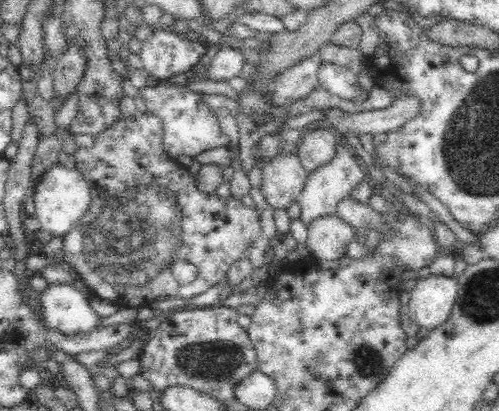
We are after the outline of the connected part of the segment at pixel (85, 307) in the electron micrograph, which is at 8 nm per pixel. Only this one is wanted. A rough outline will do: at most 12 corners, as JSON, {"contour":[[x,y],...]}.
{"contour":[[68,283],[40,293],[45,323],[60,332],[92,332],[90,298]]}

